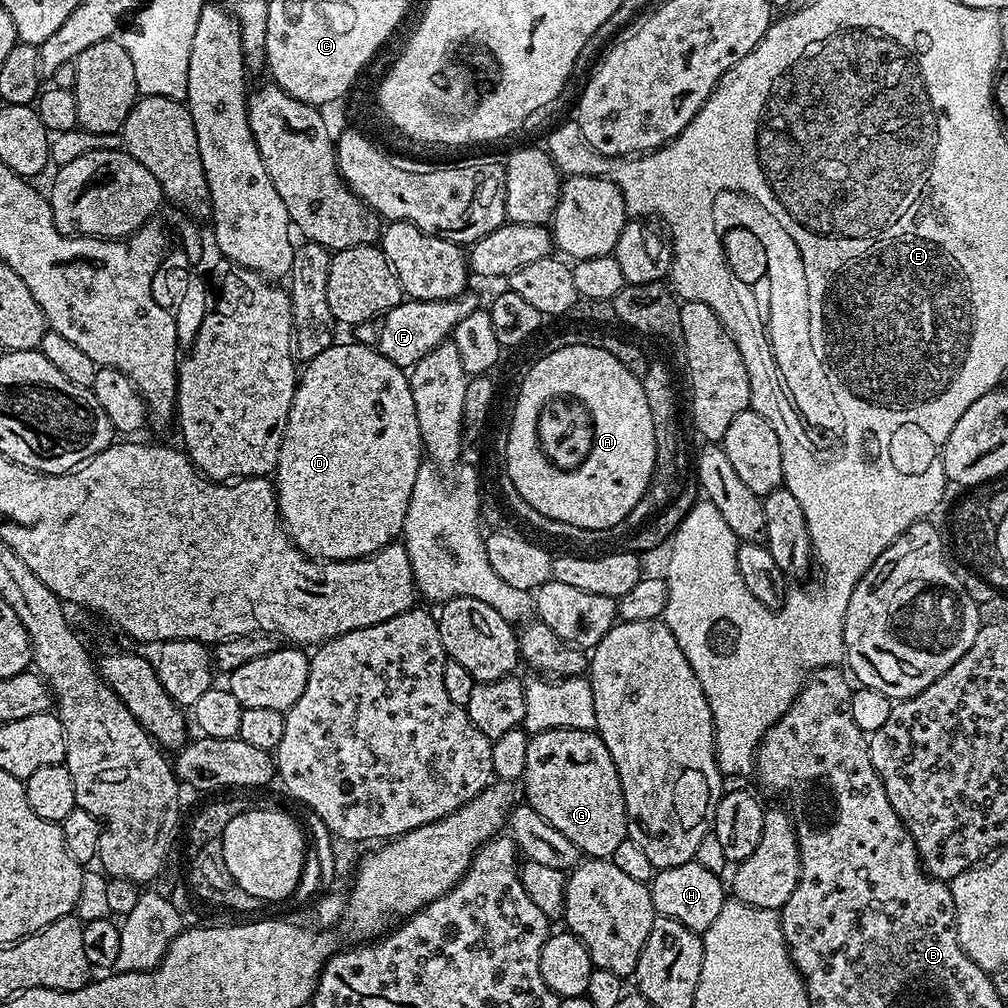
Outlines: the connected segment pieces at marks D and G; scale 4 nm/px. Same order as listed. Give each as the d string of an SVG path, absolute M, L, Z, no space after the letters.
M333 342L318 358L303 365L296 382L294 402L290 406L290 418L282 438L282 450L278 454L274 487L276 489L276 509L280 512L280 523L284 526L293 544L306 556L317 560L357 560L363 556L373 556L378 550L393 543L401 535L403 519L406 518L407 502L414 489L414 480L422 463L422 445L418 414L414 414L414 394L410 394L408 372L395 365L390 358L384 357L377 349L357 342L340 344Z
M552 728L529 735L522 787L528 795L525 797L530 807L538 810L554 830L562 830L562 834L566 834L566 838L570 838L585 857L611 858L615 848L628 839L628 815L618 770L614 766L614 758L610 758L610 750L606 750L602 738L595 731Z

